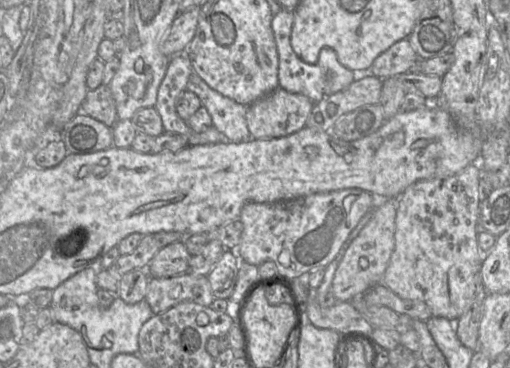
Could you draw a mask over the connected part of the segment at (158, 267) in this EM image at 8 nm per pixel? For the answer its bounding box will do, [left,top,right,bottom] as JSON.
[145,240,191,278]

